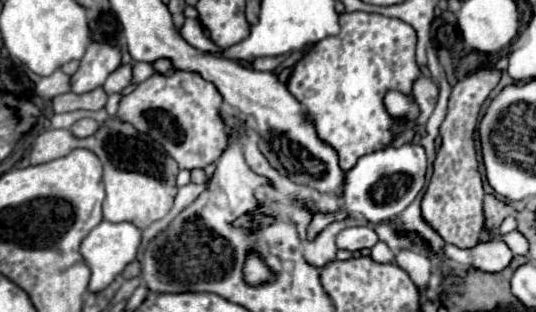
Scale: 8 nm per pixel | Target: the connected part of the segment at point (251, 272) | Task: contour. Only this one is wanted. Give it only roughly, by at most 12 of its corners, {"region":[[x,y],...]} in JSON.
{"region":[[248,251],[242,271],[248,285],[274,281],[276,273],[256,251]]}

